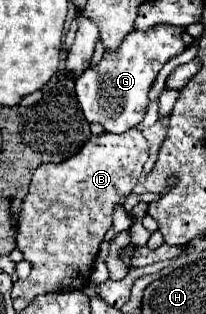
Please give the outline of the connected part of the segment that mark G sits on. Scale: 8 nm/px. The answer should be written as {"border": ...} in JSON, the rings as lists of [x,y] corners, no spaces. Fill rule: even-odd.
{"border":[[[157,24],[145,32],[135,30],[125,38],[119,50],[105,52],[103,60],[95,68],[85,70],[85,74],[75,80],[75,94],[87,122],[101,124],[105,132],[113,134],[123,134],[135,128],[147,112],[147,92],[155,76],[169,58],[185,50],[181,32],[183,30],[177,26],[165,24]]]}

